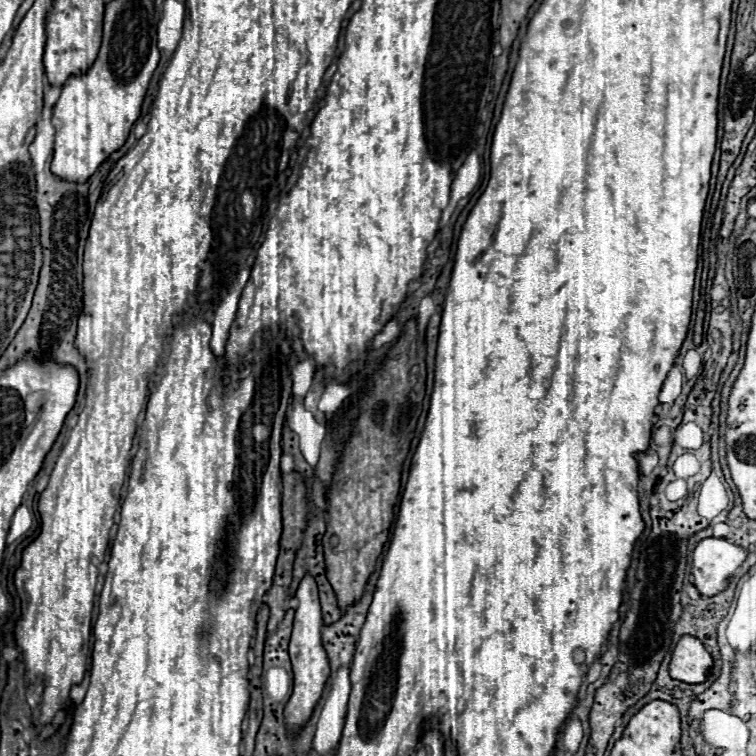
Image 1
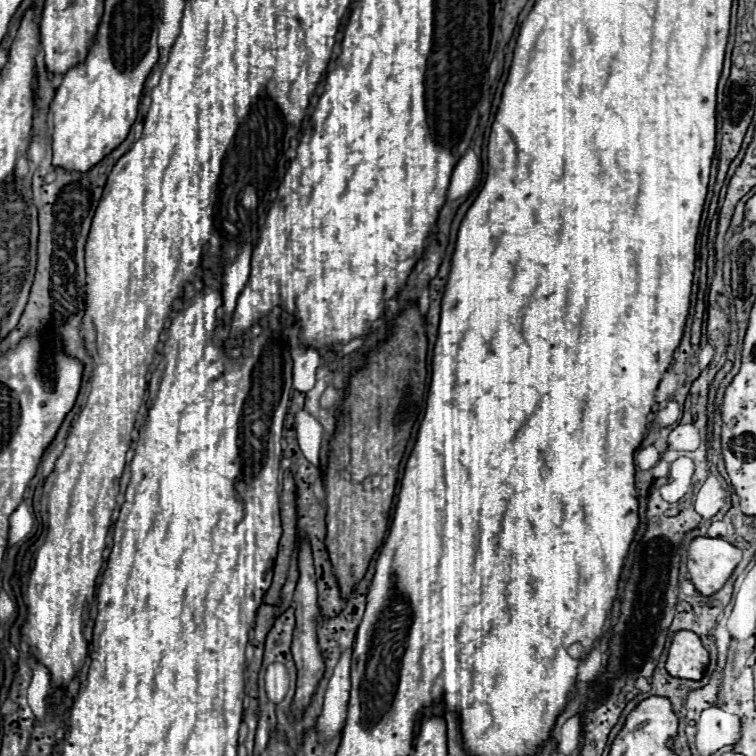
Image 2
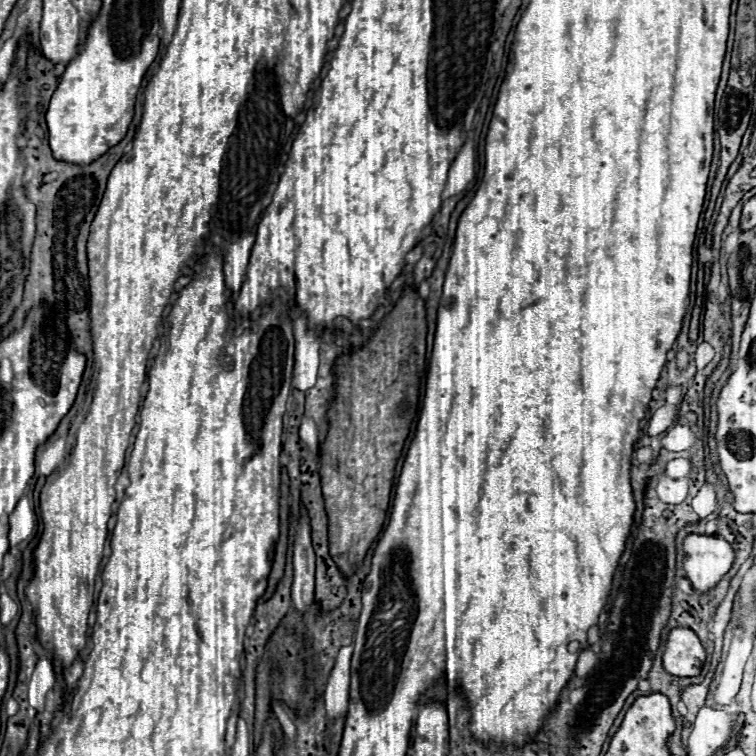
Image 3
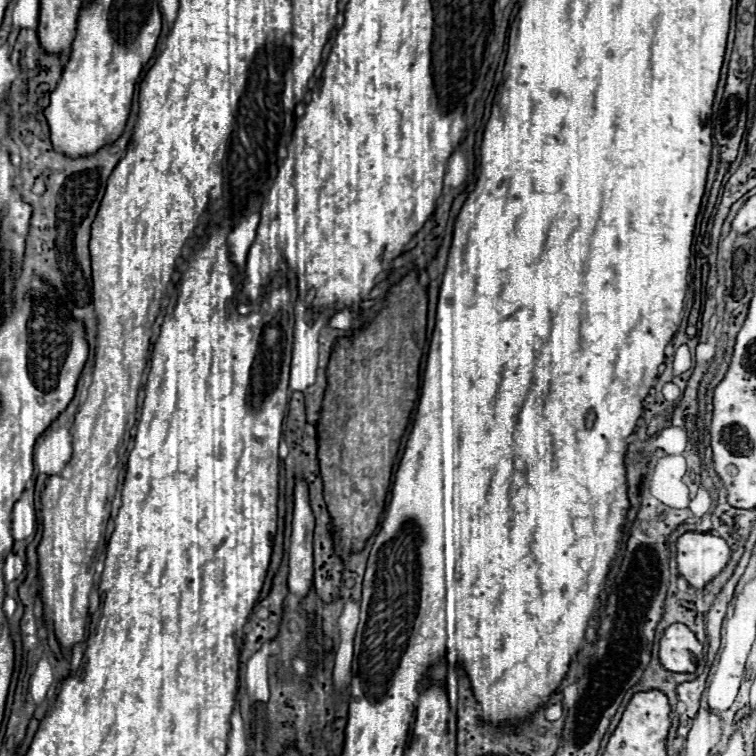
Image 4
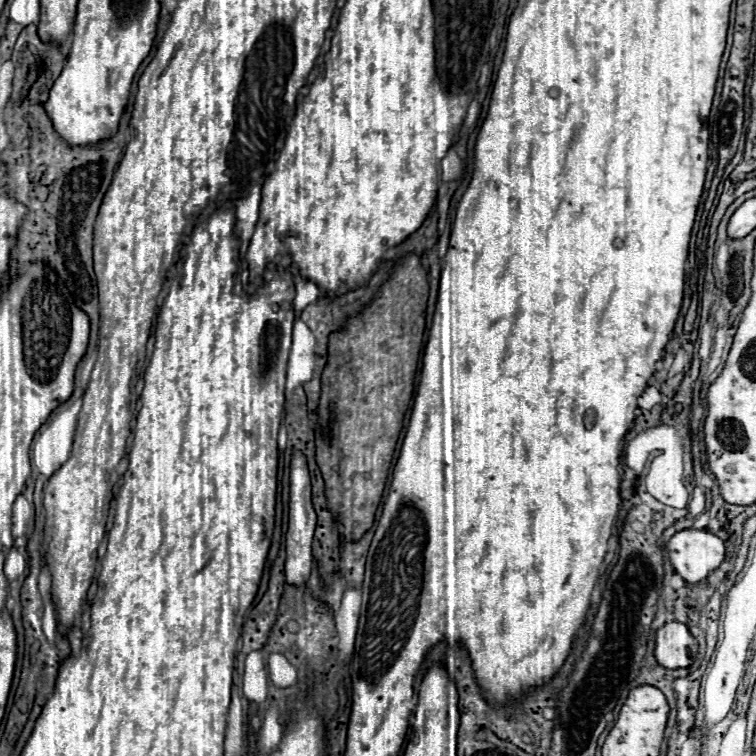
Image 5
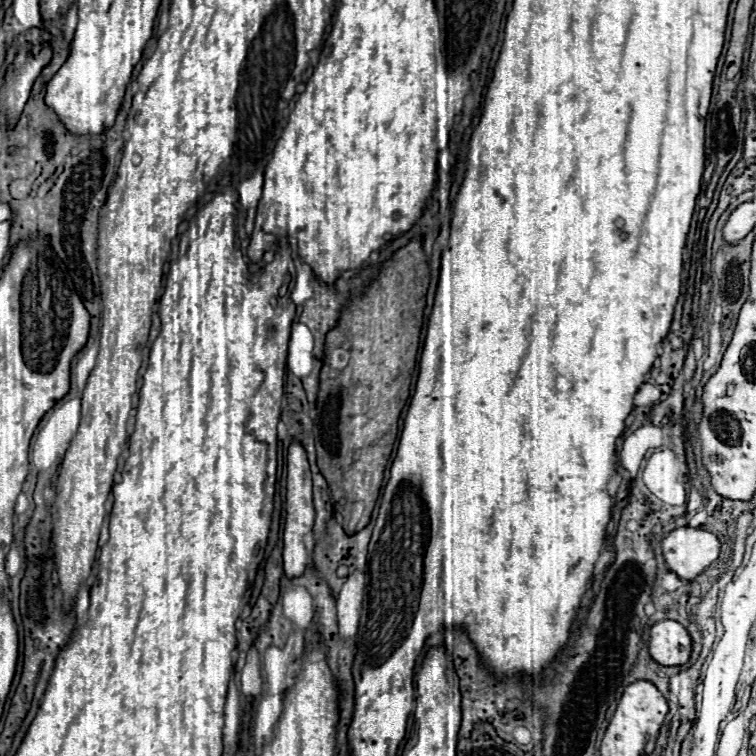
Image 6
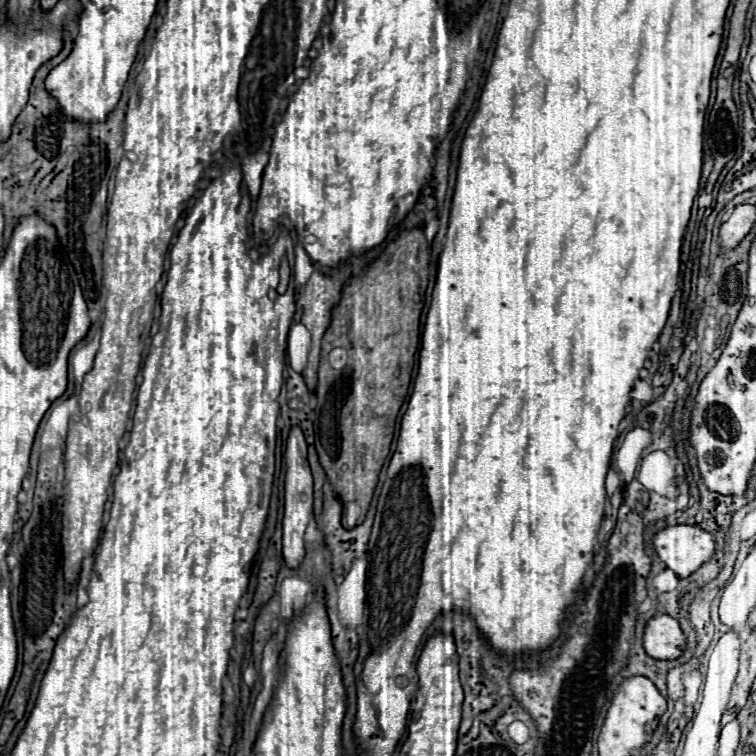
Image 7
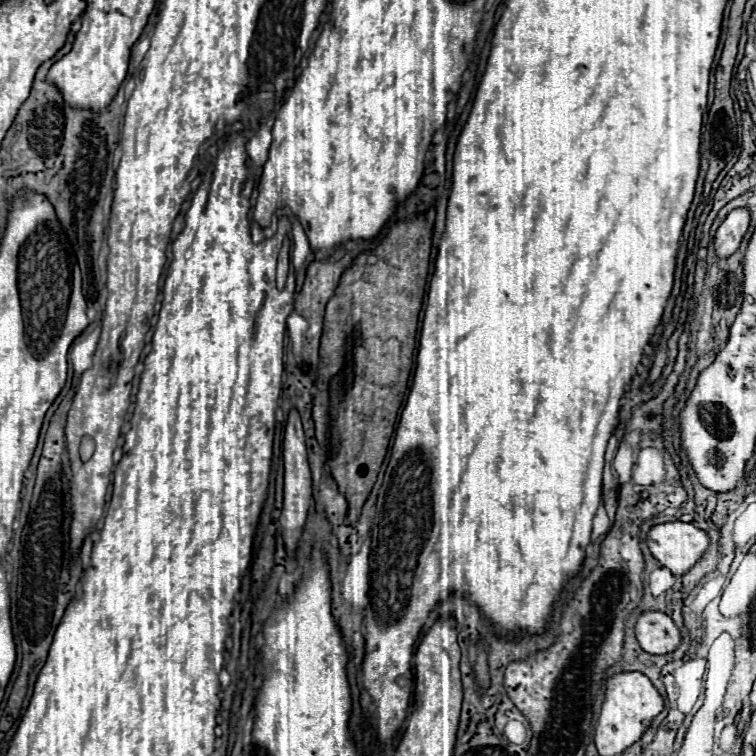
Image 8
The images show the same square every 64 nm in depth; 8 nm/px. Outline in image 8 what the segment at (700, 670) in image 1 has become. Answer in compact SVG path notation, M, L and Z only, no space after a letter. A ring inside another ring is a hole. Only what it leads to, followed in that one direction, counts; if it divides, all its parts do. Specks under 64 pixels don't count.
M644 612L636 622L636 638L648 654L666 656L680 644L680 630L664 612Z

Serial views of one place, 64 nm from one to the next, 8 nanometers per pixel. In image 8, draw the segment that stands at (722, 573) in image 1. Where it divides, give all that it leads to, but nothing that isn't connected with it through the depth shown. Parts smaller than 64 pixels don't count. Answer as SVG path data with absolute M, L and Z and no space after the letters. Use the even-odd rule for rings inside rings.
M666 522L666 524L658 524L648 532L648 548L652 552L652 556L666 568L672 570L672 574L682 576L686 574L702 556L704 552L710 548L710 538L704 530L696 528L694 524L686 524L686 522Z

